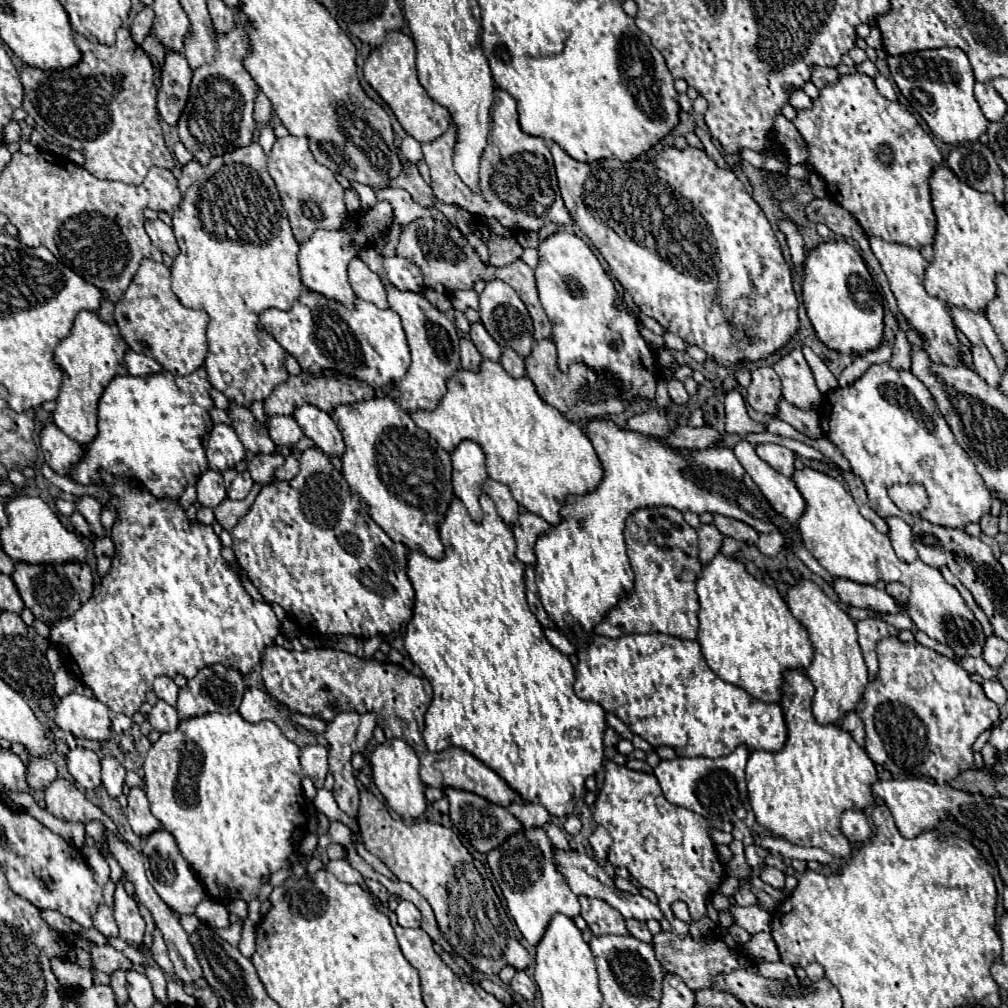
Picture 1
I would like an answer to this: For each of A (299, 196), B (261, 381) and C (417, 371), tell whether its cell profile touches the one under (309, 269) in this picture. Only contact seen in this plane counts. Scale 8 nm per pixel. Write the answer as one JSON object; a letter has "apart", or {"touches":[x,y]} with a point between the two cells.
{"A":{"touches":[325,228]},"B":{"touches":[299,267]},"C":{"touches":[363,249]}}

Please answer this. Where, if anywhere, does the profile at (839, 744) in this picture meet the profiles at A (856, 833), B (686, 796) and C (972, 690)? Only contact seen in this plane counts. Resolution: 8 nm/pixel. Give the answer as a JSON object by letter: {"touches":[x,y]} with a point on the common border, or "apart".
{"A":{"touches":[841,821]},"B":{"touches":[745,779]},"C":{"touches":[868,756]}}

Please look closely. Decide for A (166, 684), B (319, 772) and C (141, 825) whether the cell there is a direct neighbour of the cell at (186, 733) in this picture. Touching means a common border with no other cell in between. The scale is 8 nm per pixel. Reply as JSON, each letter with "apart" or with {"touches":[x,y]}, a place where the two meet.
{"A":"apart","B":{"touches":[299,762]},"C":{"touches":[150,808]}}

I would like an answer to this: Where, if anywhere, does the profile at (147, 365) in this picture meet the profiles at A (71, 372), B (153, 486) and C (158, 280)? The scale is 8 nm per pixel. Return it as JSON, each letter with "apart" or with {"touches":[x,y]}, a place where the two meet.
{"A":{"touches":[125,363]},"B":{"touches":[145,376]},"C":{"touches":[148,357]}}

